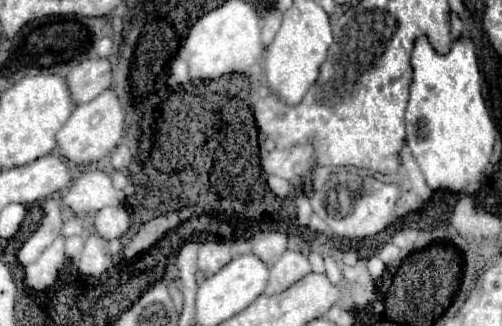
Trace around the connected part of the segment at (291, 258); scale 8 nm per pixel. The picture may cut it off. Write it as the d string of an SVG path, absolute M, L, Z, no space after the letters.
M286 250L278 262L270 268L270 280L266 284L264 294L274 296L280 294L284 290L288 290L290 286L294 286L296 282L300 282L304 276L308 276L312 272L308 258L298 252L298 250Z

